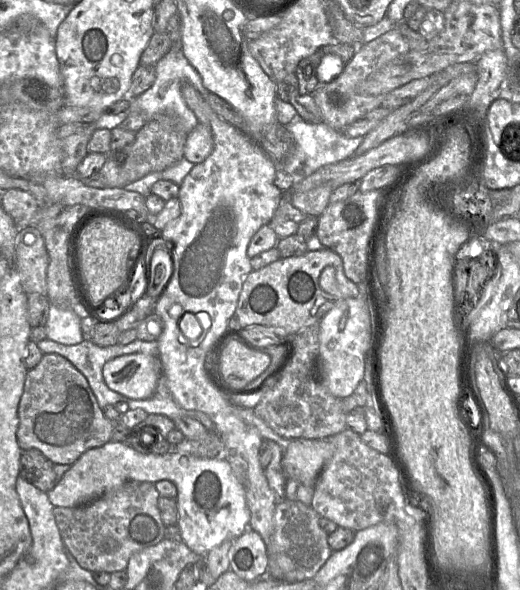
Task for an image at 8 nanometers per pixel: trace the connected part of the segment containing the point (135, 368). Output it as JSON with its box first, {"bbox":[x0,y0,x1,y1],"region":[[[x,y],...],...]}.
{"bbox":[102,353,162,400],"region":[[[134,353],[109,360],[102,373],[112,391],[129,399],[144,400],[154,395],[162,365],[157,356]]]}

